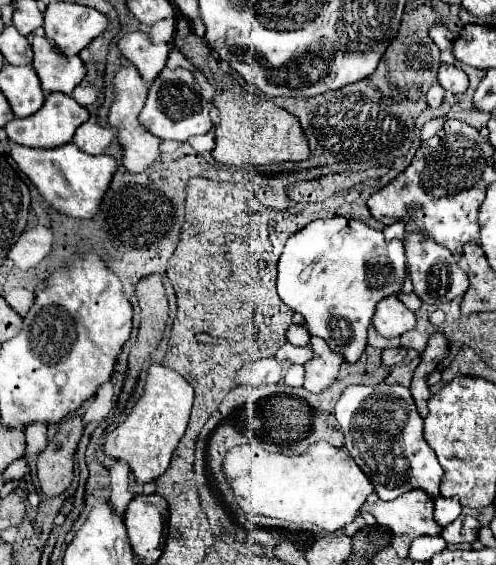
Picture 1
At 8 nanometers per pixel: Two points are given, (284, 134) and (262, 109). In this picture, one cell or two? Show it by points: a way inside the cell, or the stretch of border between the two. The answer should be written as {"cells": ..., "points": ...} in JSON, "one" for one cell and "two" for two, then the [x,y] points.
{"cells":"one","points":[[282,127]]}

